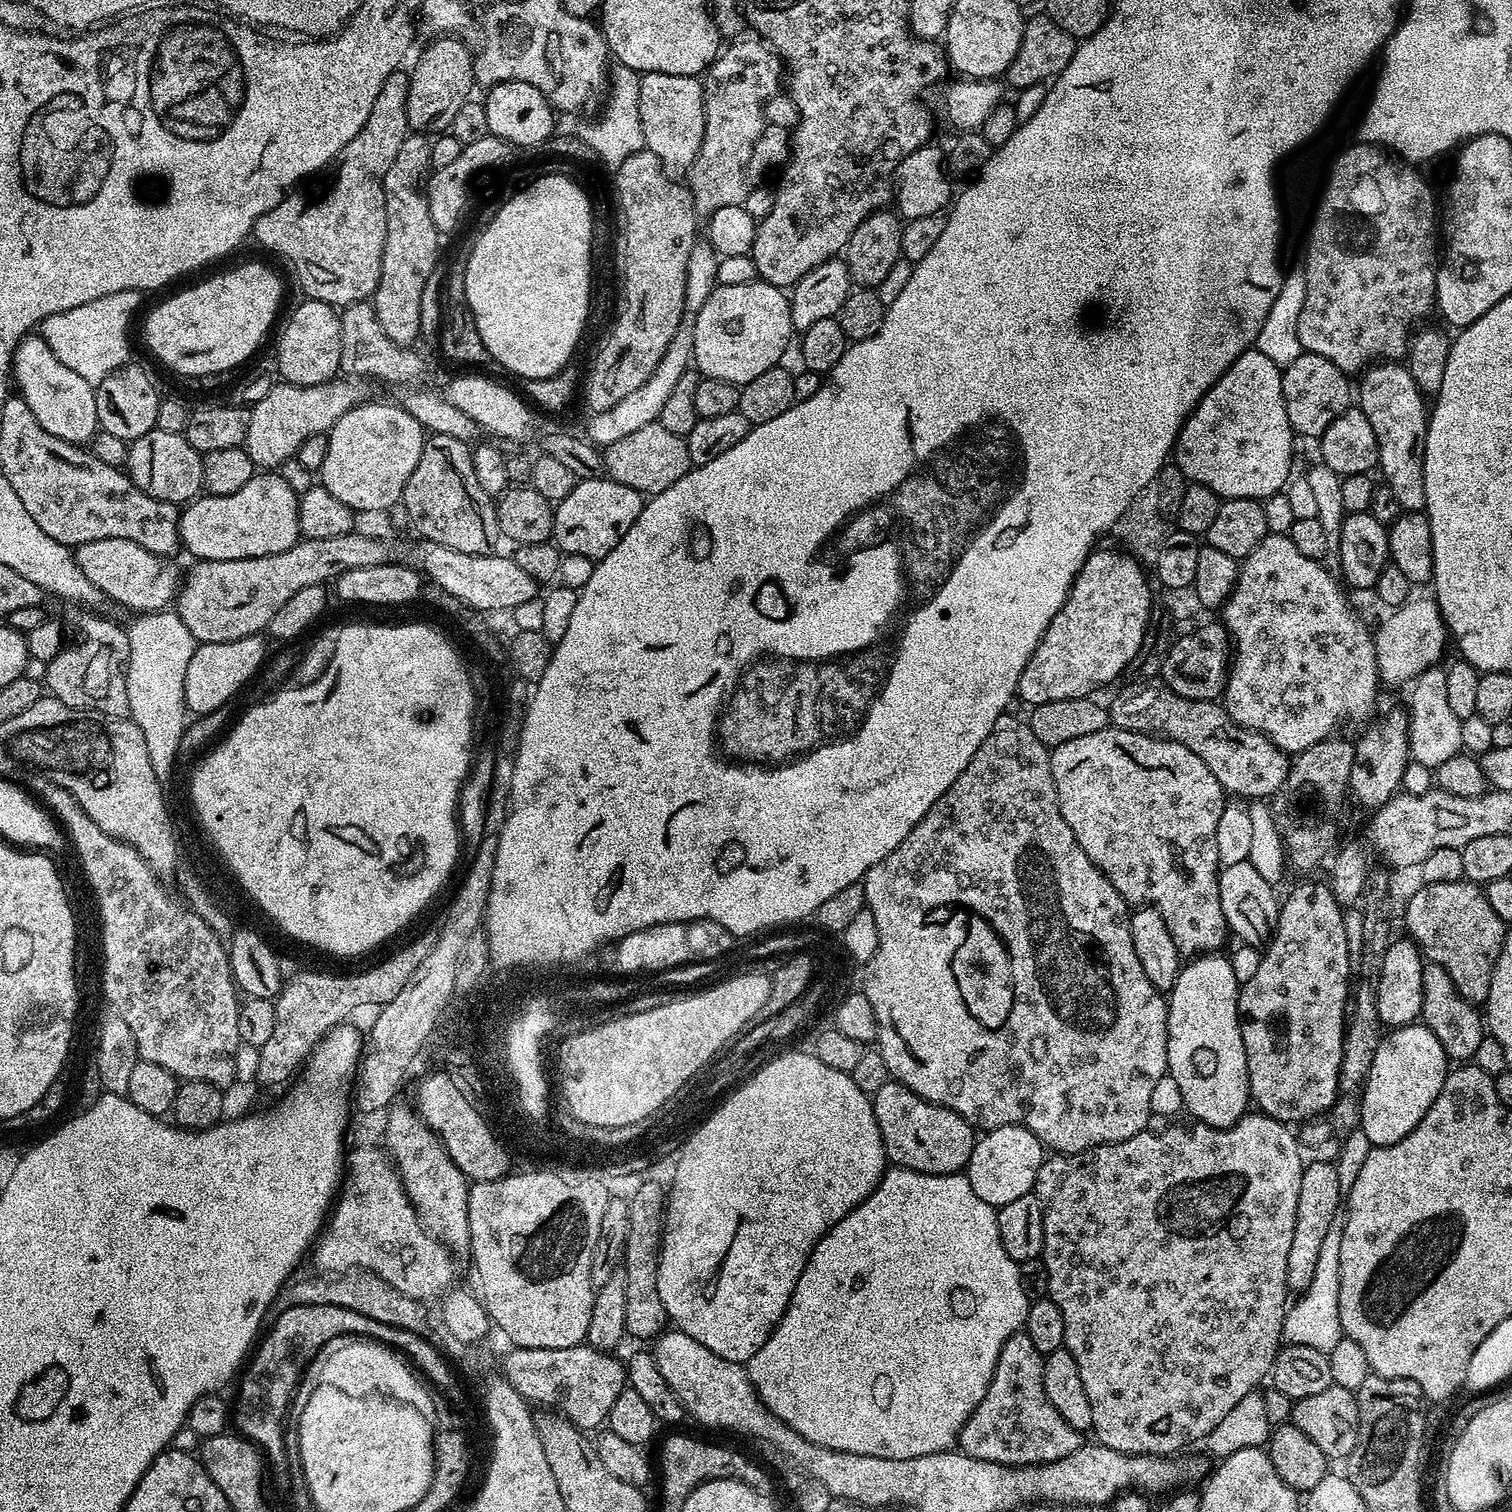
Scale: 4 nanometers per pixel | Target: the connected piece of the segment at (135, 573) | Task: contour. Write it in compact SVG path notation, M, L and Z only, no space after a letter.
M102 538L86 542L75 549L76 564L102 590L109 601L121 604L124 608L134 608L134 612L165 611L175 601L182 587L182 572L172 565L167 556L155 556L150 550L130 542L126 538Z

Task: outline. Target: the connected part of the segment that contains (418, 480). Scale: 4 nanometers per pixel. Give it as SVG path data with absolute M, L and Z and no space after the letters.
M429 435L422 446L422 454L418 458L418 466L414 466L414 474L404 487L402 508L408 511L408 520L420 531L419 535L425 540L433 540L442 546L450 546L450 550L462 550L462 554L489 555L496 543L501 543L502 537L496 506L493 497L482 490L478 477L474 474L472 448L458 438L449 436Z

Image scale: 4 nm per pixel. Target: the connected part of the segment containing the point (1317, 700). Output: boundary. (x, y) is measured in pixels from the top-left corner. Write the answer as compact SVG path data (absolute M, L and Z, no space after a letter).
M1269 534L1265 536L1250 555L1244 557L1240 564L1240 576L1236 580L1234 590L1228 596L1228 600L1222 605L1222 623L1228 630L1232 641L1234 655L1230 661L1230 671L1228 674L1228 685L1224 688L1222 697L1223 707L1228 709L1230 718L1238 722L1243 728L1248 728L1252 732L1260 732L1274 746L1289 754L1299 754L1307 751L1315 743L1331 737L1339 724L1344 724L1349 720L1352 724L1363 725L1373 719L1376 708L1376 695L1382 691L1380 683L1380 667L1376 661L1376 641L1373 629L1368 629L1368 624L1359 616L1349 593L1342 587L1341 581L1333 573L1329 572L1323 563L1314 558L1306 558L1306 554L1300 553L1294 542L1286 534Z

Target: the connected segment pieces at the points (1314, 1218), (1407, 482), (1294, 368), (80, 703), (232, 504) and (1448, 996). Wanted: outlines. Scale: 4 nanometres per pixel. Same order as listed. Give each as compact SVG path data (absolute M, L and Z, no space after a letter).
M1311 1160L1304 1165L1302 1187L1298 1190L1298 1222L1294 1222L1294 1242L1290 1242L1290 1258L1286 1260L1286 1278L1293 1293L1303 1292L1314 1278L1318 1254L1330 1226L1337 1223L1342 1212L1342 1193L1335 1163L1329 1160Z
M1377 362L1371 365L1359 380L1358 407L1370 420L1371 429L1377 438L1378 472L1384 475L1383 483L1393 491L1394 498L1398 500L1404 512L1424 512L1424 439L1428 433L1430 419L1426 404L1424 408L1426 396L1415 385L1407 367L1400 362Z
M1301 351L1300 356L1294 358L1294 362L1283 365L1282 371L1284 373L1282 398L1286 402L1286 418L1290 418L1290 426L1297 437L1314 436L1314 438L1320 438L1327 427L1353 403L1354 388L1353 385L1352 388L1348 385L1349 373L1338 370L1338 366L1334 366L1334 362L1330 362L1330 358L1322 358L1322 354Z
M84 610L76 620L80 641L69 643L64 651L47 661L46 688L52 691L49 693L55 699L66 702L66 706L99 712L102 716L124 718L130 713L130 694L126 690L126 665L130 654L128 633L114 621L95 616L92 612L95 611Z
M260 470L242 490L234 490L234 494L204 494L191 501L180 514L180 542L197 561L282 554L282 550L290 550L290 546L301 539L299 505L296 492L286 486L286 478L282 478L279 471Z
M1425 963L1422 974L1422 1023L1442 1042L1442 1050L1447 1054L1449 1061L1471 1061L1474 1050L1486 1035L1486 1020L1481 1009L1471 1004L1458 992L1458 986L1450 978L1450 974L1442 966Z

